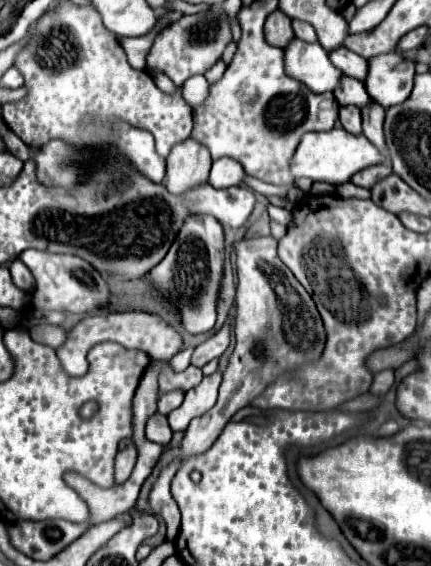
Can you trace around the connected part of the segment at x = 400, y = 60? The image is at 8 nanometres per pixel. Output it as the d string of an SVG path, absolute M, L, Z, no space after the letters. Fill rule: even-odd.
M379 54L369 60L369 70L365 78L367 94L389 108L409 98L413 88L415 62L403 58L401 54Z

